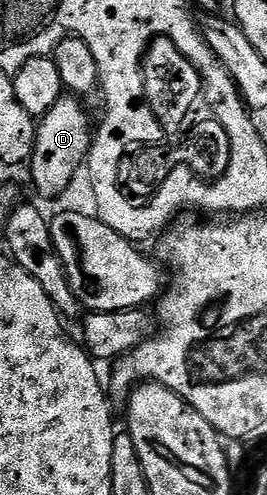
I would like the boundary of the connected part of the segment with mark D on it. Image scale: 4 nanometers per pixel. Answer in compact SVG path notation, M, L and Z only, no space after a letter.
M72 95L60 97L58 103L54 103L54 107L50 107L50 111L46 111L46 115L39 118L36 126L36 142L34 143L30 168L32 168L32 185L44 197L60 199L63 192L66 191L66 187L70 185L74 173L87 162L88 151L92 147L94 129L93 126L88 126L87 111L76 101L79 100Z

